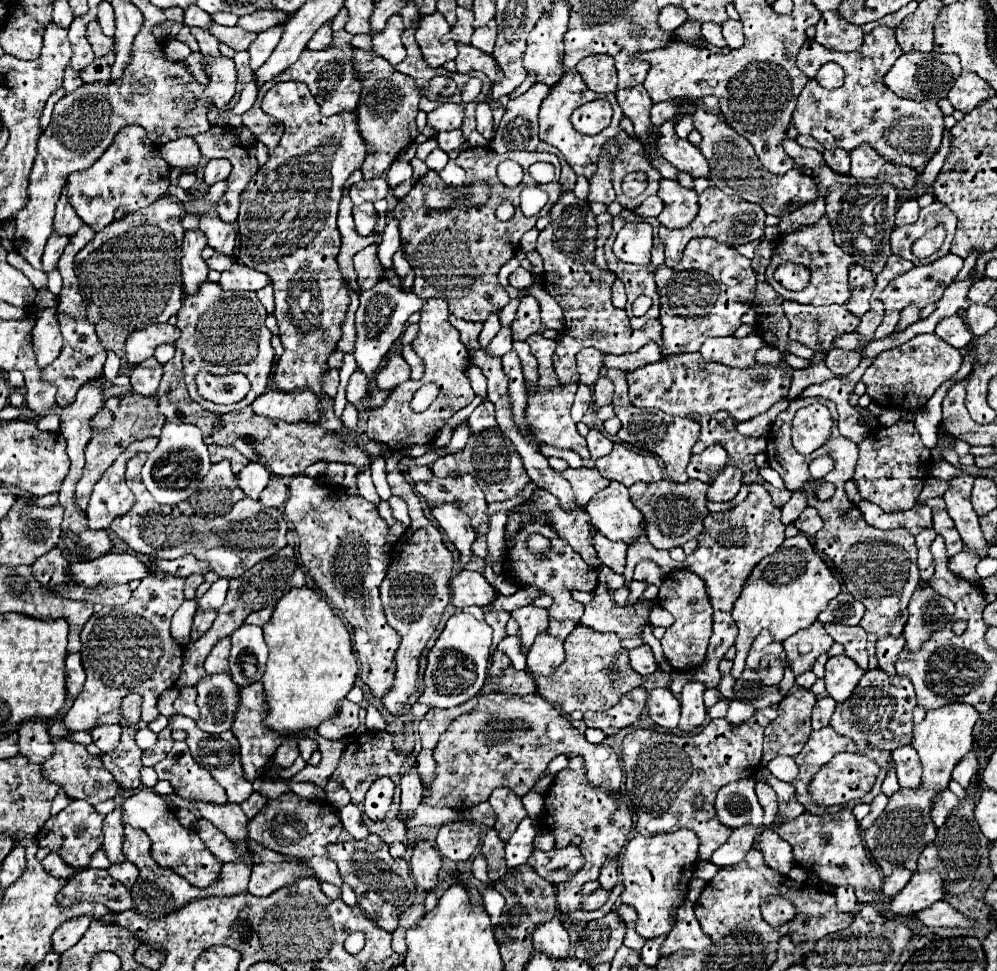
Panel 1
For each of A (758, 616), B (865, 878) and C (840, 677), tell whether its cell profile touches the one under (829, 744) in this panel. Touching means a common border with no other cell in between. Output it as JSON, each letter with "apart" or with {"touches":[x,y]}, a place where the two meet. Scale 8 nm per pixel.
{"A":"apart","B":{"touches":[827,812]},"C":"apart"}

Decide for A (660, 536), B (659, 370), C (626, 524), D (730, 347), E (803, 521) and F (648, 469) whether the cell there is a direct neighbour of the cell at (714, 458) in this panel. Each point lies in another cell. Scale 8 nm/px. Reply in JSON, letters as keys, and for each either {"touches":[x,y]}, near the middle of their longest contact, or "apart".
{"A":{"touches":[700,480]},"B":"apart","C":"apart","D":"apart","E":"apart","F":"apart"}

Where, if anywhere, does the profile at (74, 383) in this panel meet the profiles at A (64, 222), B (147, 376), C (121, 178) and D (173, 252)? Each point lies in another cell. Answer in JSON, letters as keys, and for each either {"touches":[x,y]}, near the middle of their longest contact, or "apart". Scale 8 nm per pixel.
{"A":{"touches":[77,229]},"B":"apart","C":{"touches":[90,226]},"D":{"touches":[82,296]}}

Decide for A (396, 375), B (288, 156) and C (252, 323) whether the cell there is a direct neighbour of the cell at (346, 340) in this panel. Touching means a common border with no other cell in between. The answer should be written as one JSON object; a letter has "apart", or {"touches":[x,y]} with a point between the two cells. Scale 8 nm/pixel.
{"A":"apart","B":{"touches":[344,314]},"C":"apart"}

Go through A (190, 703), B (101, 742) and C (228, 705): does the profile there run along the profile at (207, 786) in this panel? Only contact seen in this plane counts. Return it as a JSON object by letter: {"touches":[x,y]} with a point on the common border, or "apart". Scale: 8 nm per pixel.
{"A":"apart","B":"apart","C":"apart"}

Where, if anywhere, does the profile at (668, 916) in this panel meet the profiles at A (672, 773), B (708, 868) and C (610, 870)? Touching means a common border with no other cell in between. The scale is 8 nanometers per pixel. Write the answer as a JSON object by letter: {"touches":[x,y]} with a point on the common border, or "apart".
{"A":{"touches":[676,830]},"B":{"touches":[694,869]},"C":{"touches":[618,868]}}

